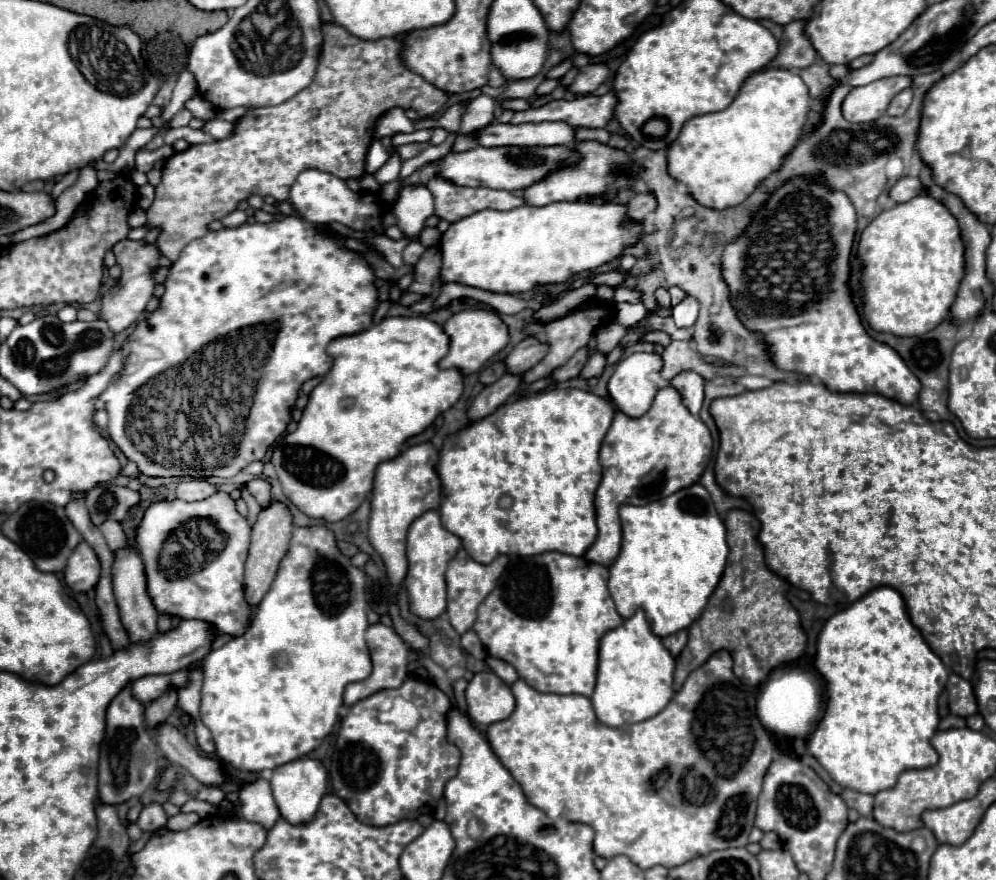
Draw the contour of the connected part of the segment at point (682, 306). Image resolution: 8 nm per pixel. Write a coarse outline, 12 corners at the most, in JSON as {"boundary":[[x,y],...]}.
{"boundary":[[685,297],[675,309],[677,327],[691,329],[697,321],[699,303]]}

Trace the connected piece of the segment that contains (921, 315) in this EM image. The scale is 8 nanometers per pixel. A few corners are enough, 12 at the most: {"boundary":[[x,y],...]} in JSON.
{"boundary":[[929,195],[859,239],[865,319],[919,337],[965,275],[953,213]]}

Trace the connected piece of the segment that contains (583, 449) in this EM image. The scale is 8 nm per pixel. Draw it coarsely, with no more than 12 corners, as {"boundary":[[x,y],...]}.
{"boundary":[[549,388],[447,437],[439,513],[479,563],[597,537],[613,405]]}

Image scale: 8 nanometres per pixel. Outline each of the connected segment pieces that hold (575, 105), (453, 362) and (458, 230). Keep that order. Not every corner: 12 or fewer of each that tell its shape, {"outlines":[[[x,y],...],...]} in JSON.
{"outlines":[[[613,91],[549,101],[517,111],[511,123],[567,121],[605,127],[615,117]],[[493,309],[447,319],[443,369],[479,371],[509,341]],[[613,201],[477,211],[441,237],[441,281],[563,283],[645,227]]]}

